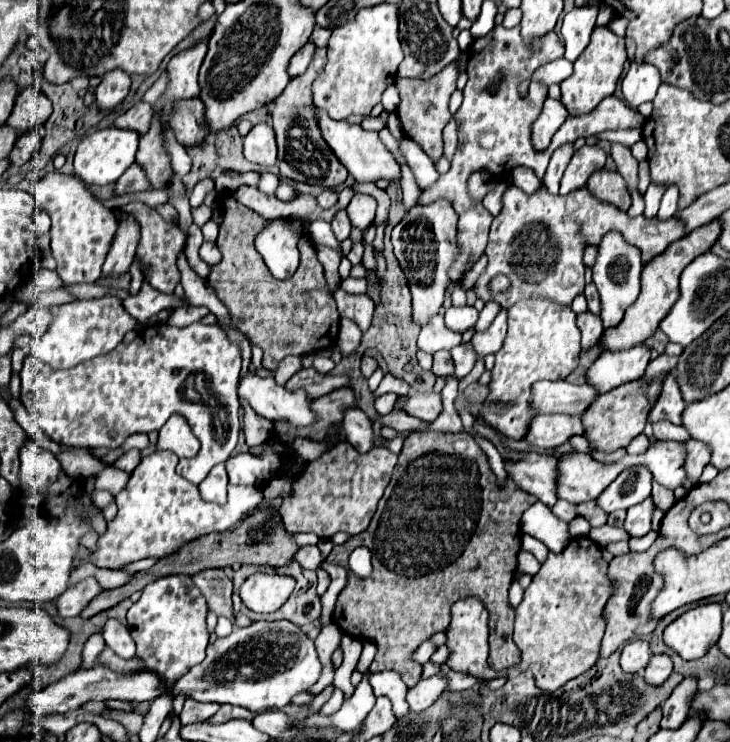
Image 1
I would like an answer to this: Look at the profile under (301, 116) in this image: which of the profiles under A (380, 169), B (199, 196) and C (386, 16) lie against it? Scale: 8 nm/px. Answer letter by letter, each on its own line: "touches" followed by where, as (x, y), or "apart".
A: touches (327, 143)
B: apart
C: touches (310, 89)

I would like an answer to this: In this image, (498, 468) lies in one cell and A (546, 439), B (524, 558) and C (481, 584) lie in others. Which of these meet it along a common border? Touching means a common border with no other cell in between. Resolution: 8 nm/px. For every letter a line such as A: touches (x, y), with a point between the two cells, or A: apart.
A: apart
B: apart
C: touches (489, 463)

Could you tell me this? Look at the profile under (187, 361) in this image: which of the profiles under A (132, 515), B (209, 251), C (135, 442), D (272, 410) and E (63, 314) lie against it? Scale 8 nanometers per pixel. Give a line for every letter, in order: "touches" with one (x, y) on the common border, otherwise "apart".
A: touches (182, 476)
B: apart
C: touches (133, 435)
D: touches (237, 391)
E: touches (76, 364)

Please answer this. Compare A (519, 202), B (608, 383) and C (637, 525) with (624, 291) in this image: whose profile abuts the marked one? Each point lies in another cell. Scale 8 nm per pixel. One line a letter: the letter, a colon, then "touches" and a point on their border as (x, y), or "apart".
A: touches (625, 242)
B: apart
C: apart

